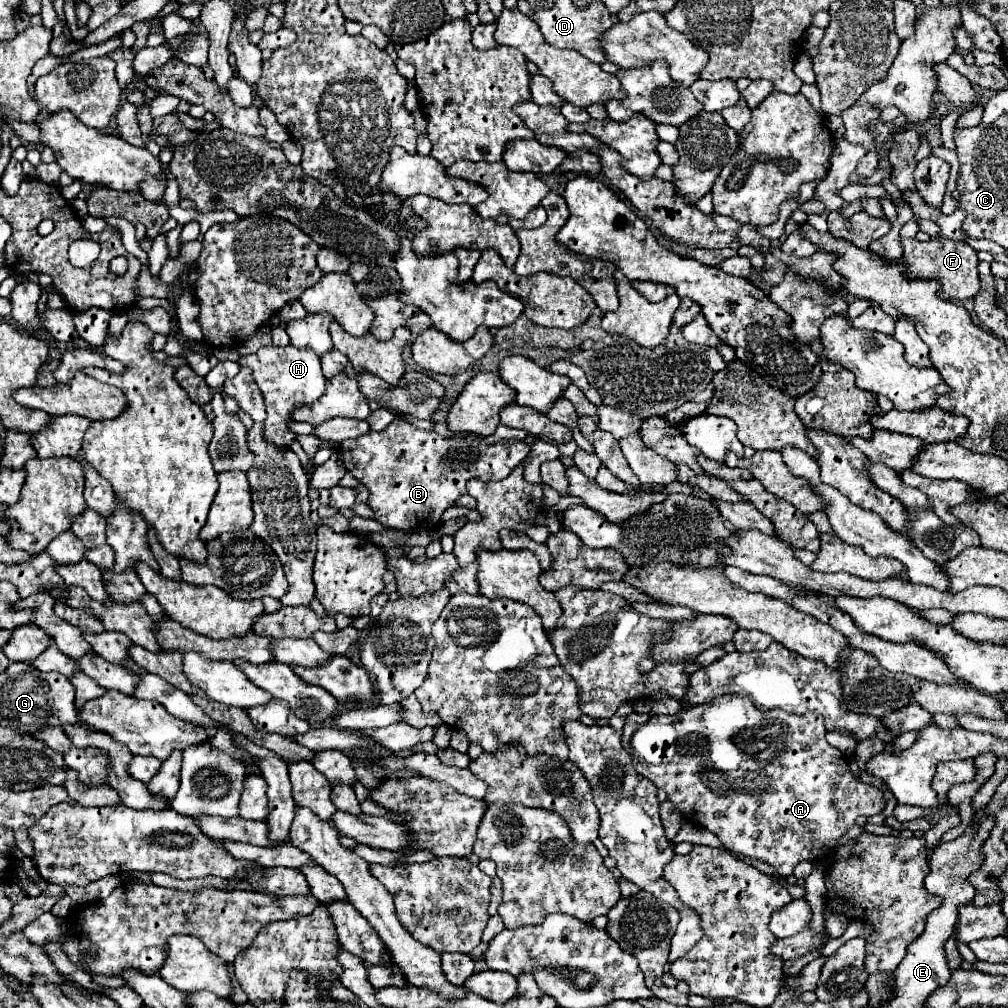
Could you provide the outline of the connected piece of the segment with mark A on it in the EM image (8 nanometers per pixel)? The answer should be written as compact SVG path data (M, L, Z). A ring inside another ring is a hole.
M722 695L712 699L712 703L704 703L704 705L696 705L690 709L682 709L676 715L654 715L650 717L648 723L644 723L634 735L632 735L632 759L634 759L634 769L638 775L646 777L648 781L652 781L658 789L668 793L668 799L672 803L676 803L676 807L680 807L680 813L690 821L696 823L708 831L712 831L728 849L732 849L734 853L742 853L760 861L770 863L780 875L790 877L792 869L796 863L808 859L812 863L822 861L826 855L834 853L834 847L838 843L838 839L856 823L858 815L876 815L882 813L886 807L886 799L884 793L878 787L872 787L868 783L856 781L854 775L850 773L848 761L844 757L844 753L840 753L836 747L832 747L826 739L826 729L824 729L824 719L818 711L808 711L804 715L792 715L786 713L782 709L770 709L770 711L760 711L754 707L752 699L748 695Z

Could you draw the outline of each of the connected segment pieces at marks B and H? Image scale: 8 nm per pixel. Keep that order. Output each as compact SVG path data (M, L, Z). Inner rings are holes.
M394 419L384 431L370 431L362 437L346 439L340 447L344 467L370 491L366 505L372 509L372 519L386 529L402 531L436 531L442 513L466 493L470 479L500 481L528 455L528 445L516 439L486 443L474 433L446 439L402 419Z
M294 345L286 347L260 347L256 353L248 357L240 357L240 363L246 367L252 367L256 385L260 387L264 401L266 401L266 421L264 421L264 437L268 443L278 445L278 447L290 447L292 441L296 441L296 435L288 429L288 421L292 415L292 407L298 407L300 403L312 403L324 395L324 383L326 377L322 375L320 369L320 357L310 349L298 349Z

